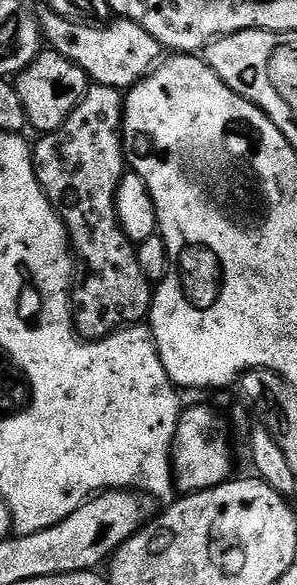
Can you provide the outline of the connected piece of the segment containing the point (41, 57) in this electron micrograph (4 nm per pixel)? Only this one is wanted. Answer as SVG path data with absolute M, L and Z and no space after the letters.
M46 48L36 56L36 60L32 60L32 64L28 64L28 68L17 75L16 85L30 126L38 129L39 135L43 135L60 128L60 124L64 124L72 112L76 112L80 100L84 100L92 83L84 68L72 64L72 60L60 56L55 50Z

